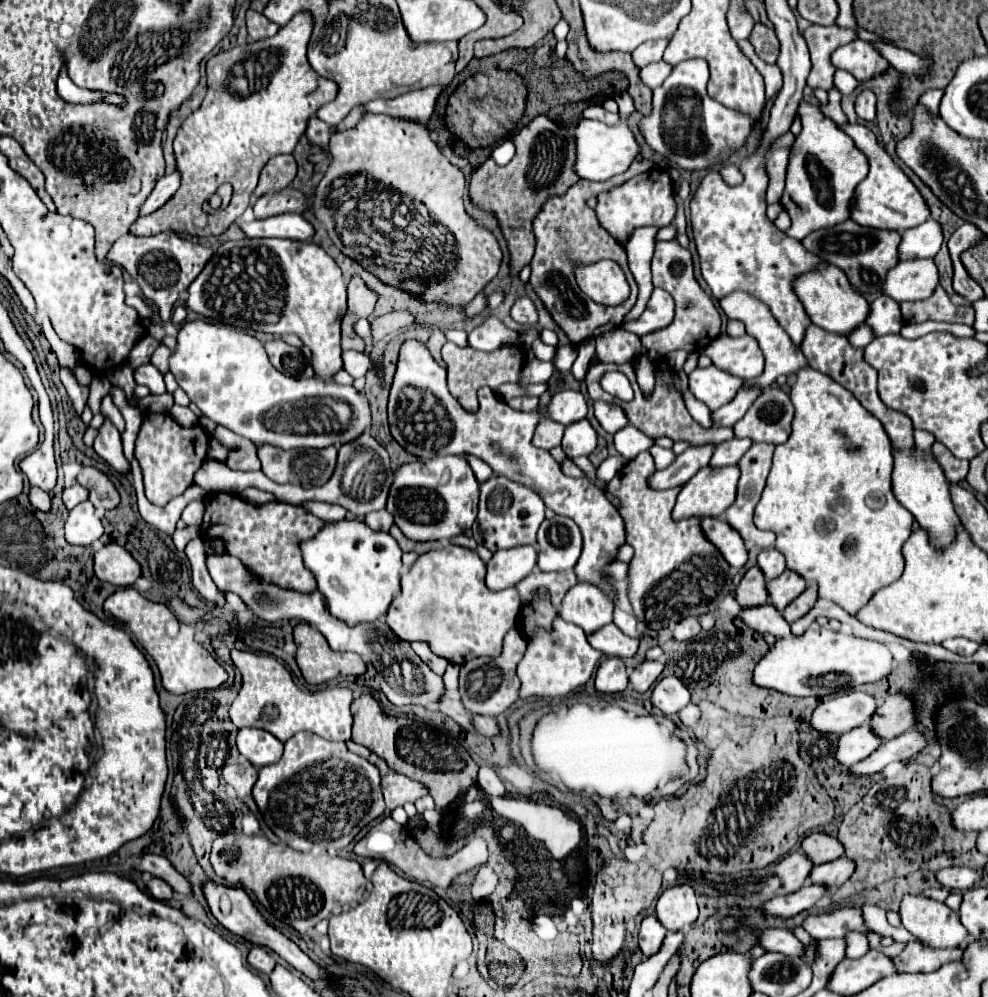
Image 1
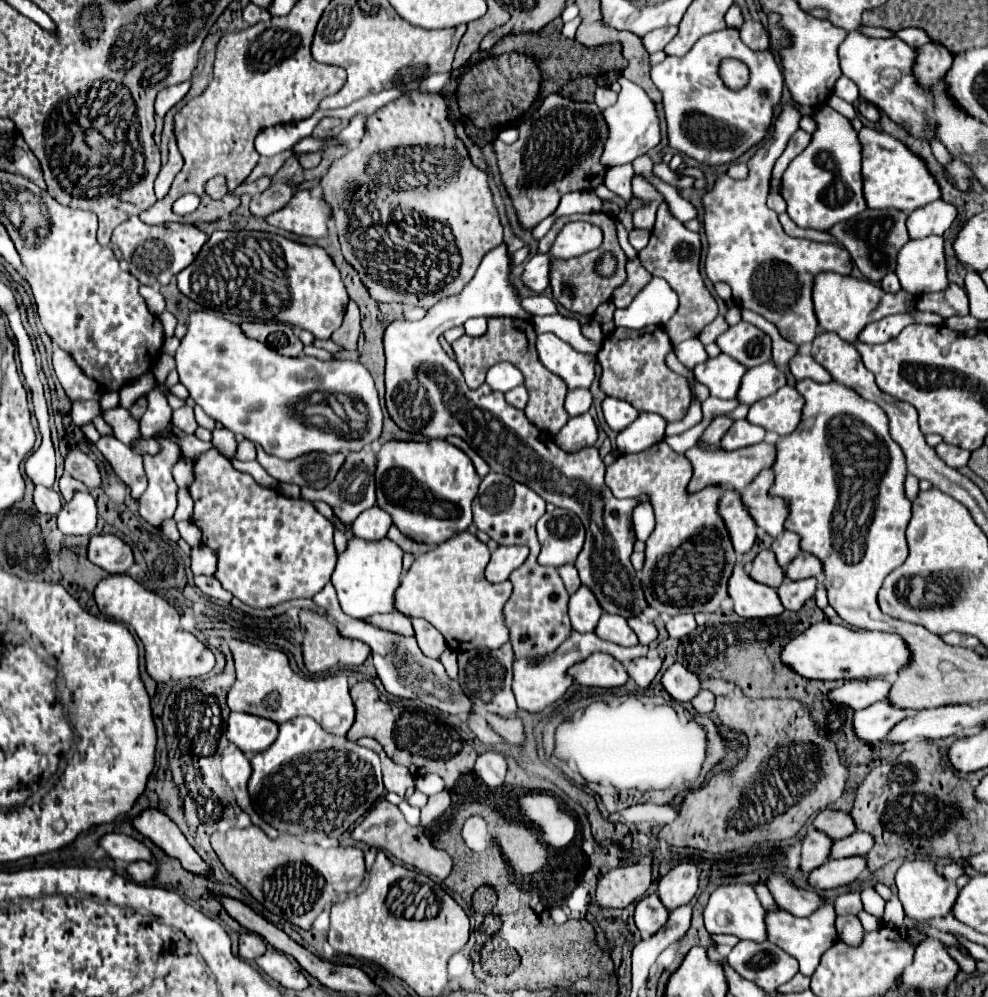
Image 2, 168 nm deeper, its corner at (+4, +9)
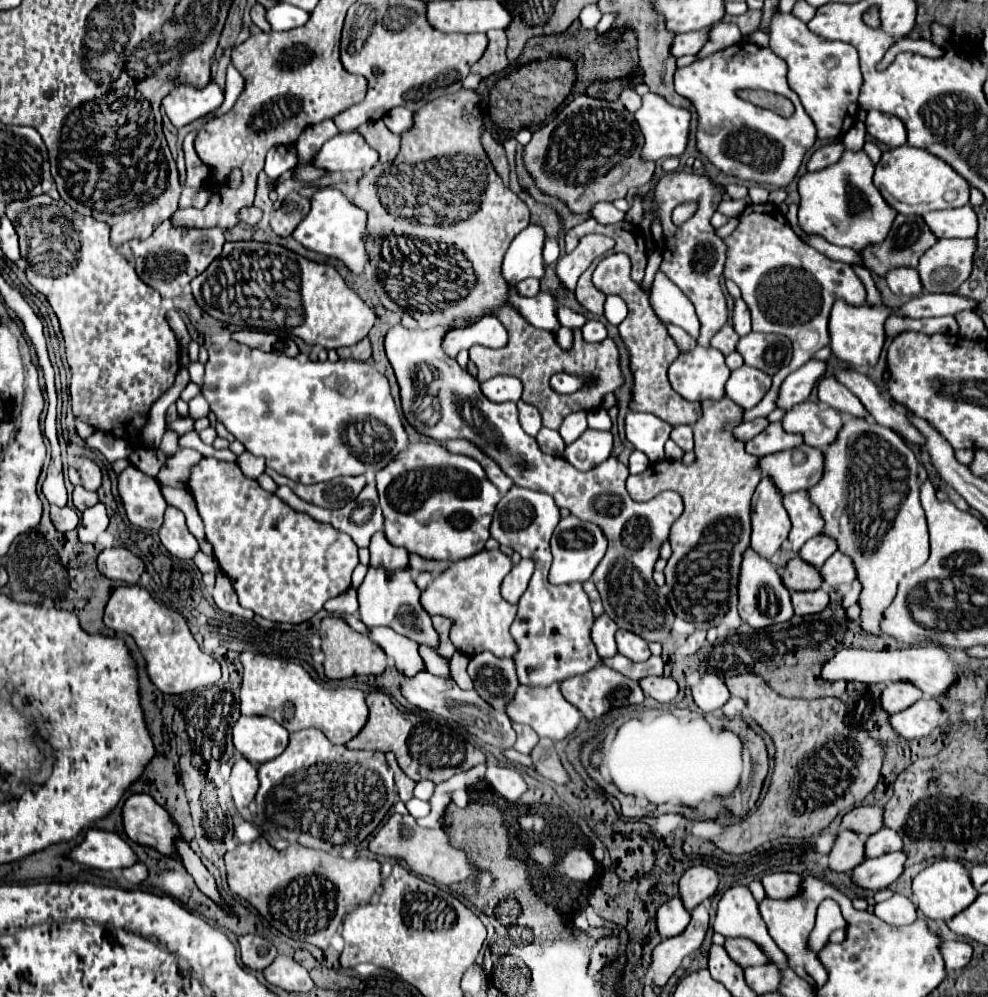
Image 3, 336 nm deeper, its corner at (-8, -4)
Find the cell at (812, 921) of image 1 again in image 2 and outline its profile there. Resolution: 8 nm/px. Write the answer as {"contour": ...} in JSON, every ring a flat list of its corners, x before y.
{"contour":[[781,874,769,876,767,888,771,890,771,894,781,910,791,912,793,916,799,916,799,918,811,916,817,908,821,908,825,904,823,898,817,896,815,890,811,890,811,888,799,890,795,886,789,886,789,880,785,880,785,876,781,876]]}

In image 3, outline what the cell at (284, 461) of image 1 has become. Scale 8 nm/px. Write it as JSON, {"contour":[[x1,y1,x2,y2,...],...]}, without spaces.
{"contour":[[267,469,269,477,273,477,273,481,277,485,287,485,289,489,293,489,303,501,325,507,325,509,339,509,343,505,347,505,349,501,357,499,357,495,361,493,361,489,365,487,365,477,339,477,321,485,301,485,297,481,291,481,285,475,279,475,273,469]]}

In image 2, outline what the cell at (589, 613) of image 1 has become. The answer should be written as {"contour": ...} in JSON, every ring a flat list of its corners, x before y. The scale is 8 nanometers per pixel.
{"contour":[[583,584,575,594,569,598,569,618,571,626,577,632,593,632,599,618,603,614,603,608,597,604,597,598,589,588]]}

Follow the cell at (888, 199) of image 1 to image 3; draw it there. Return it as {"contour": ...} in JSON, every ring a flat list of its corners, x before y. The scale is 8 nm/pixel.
{"contour":[[911,145,885,151,875,169,873,181,885,201,905,215,925,215,935,209,953,209,969,203,969,183,939,157]]}

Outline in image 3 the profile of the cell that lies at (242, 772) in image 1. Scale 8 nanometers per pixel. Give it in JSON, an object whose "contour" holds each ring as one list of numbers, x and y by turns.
{"contour":[[241,757,233,765,229,785,231,785,231,791,233,791,237,811,243,815,245,821,253,821,253,815,249,811,249,803,253,801,253,797,257,793,259,781,257,781,257,769,245,757]]}

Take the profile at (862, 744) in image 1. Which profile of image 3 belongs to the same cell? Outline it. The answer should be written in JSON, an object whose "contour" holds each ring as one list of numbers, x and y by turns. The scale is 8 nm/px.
{"contour":[[919,699,911,707,891,717,891,725,897,735,905,739,925,737,943,723,943,707,937,699]]}

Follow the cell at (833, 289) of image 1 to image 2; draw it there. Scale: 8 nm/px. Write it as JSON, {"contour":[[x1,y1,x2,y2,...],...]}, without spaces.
{"contour":[[821,272,815,276,813,282,813,304,815,304,815,316,819,320,819,328,825,332,839,334,839,338,845,342,857,342,859,332,873,320,881,320,883,316,889,314,911,312,913,300,915,296,903,290,899,290,897,294,887,294,881,292,881,288,871,284,869,280,841,276,837,272]]}

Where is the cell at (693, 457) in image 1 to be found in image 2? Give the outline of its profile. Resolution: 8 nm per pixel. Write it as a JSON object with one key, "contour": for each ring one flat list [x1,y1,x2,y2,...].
{"contour":[[715,418,709,426,707,426,707,430,703,432,703,436,699,438,699,444,709,444,709,446,717,446,719,444,719,440,723,438,723,434,729,430,729,426,731,426,733,422,729,420,729,418]]}

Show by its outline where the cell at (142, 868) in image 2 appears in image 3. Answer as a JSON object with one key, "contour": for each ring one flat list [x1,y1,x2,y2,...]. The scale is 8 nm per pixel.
{"contour":[[137,861,135,865,121,869,121,875,123,875,123,879,125,879,127,883,131,883,131,885,139,885,141,881,145,881,145,877,148,877,148,870,143,863]]}

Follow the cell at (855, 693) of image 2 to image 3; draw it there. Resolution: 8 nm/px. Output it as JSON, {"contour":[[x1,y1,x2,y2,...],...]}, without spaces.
{"contour":[[895,681,895,683,887,685,887,689,881,695,883,709,887,709,887,713,891,713,891,715,907,709,909,705,913,705,919,699,921,699,921,689,917,689,915,685,907,683,907,681]]}

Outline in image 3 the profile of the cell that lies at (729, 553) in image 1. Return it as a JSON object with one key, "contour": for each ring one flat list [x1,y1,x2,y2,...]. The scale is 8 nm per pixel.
{"contour":[[771,477,761,479,753,497,753,533,751,547,761,553,761,557,773,557,781,543,791,531,789,515,783,507,783,495,771,481]]}

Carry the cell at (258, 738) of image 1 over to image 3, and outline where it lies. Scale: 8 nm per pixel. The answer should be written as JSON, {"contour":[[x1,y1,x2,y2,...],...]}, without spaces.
{"contour":[[239,717,231,727,233,745,253,765,261,765,283,753,289,733,271,717]]}

